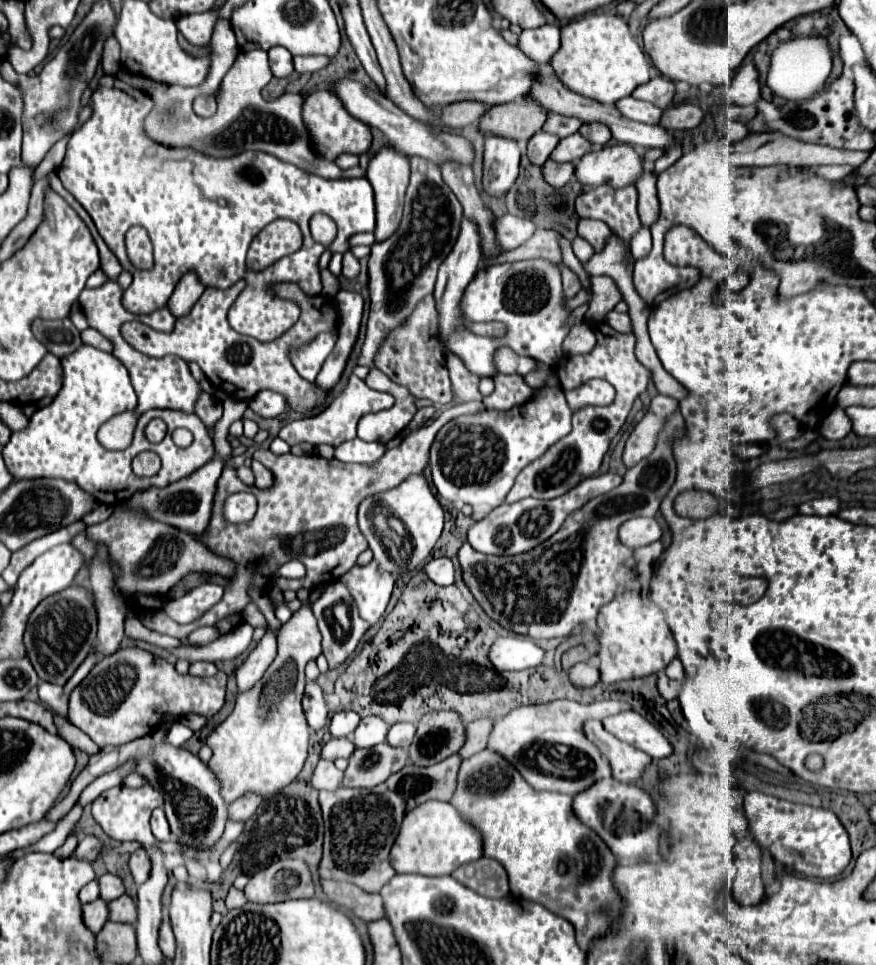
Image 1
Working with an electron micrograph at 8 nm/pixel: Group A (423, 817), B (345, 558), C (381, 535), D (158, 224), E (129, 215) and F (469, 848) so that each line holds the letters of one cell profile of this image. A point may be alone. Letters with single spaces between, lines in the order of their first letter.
A F
B
C
D E

